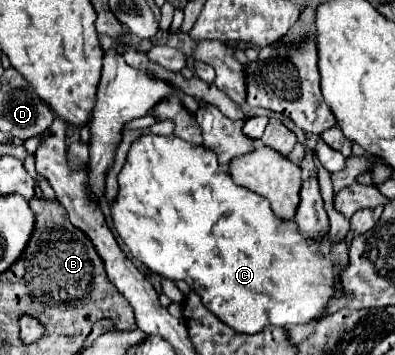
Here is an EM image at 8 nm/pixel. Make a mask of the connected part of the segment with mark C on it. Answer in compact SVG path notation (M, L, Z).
M143 134L139 136L129 152L127 152L127 160L119 172L119 192L111 204L111 218L115 224L117 234L123 238L125 246L129 248L131 256L139 262L143 262L149 270L157 272L163 278L169 280L183 280L187 282L203 300L203 304L207 306L207 310L211 310L217 318L221 318L227 326L235 328L237 332L245 332L245 334L257 334L261 332L265 326L287 326L287 324L307 324L309 320L317 318L323 314L323 308L327 306L327 300L333 296L333 264L341 262L341 266L347 266L347 246L345 242L337 244L335 248L329 248L329 238L321 240L313 240L311 238L303 238L297 232L297 226L293 220L281 220L271 212L271 206L265 198L261 198L259 194L237 186L233 182L233 178L229 176L229 172L225 172L219 164L217 164L217 154L213 150L207 150L205 146L195 146L189 144L185 140L181 140L179 136L155 136L155 134Z

